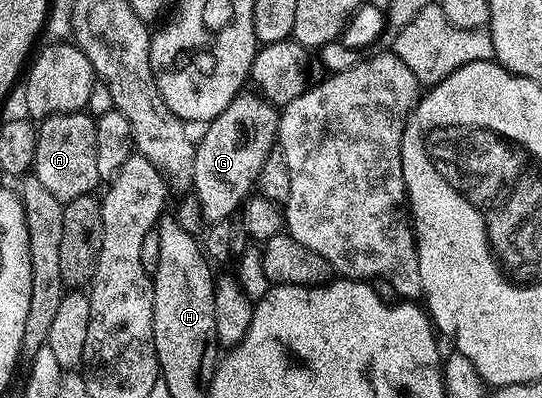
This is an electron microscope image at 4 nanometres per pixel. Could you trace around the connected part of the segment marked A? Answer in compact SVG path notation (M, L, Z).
M85 111L80 113L51 115L50 117L44 118L44 120L37 125L35 159L33 160L31 172L37 176L39 183L43 183L43 187L47 187L47 191L51 191L51 195L55 195L55 199L59 199L63 203L71 199L79 199L79 195L93 193L94 190L96 190L96 185L99 185L101 181L99 163L95 160L96 126L96 120Z

